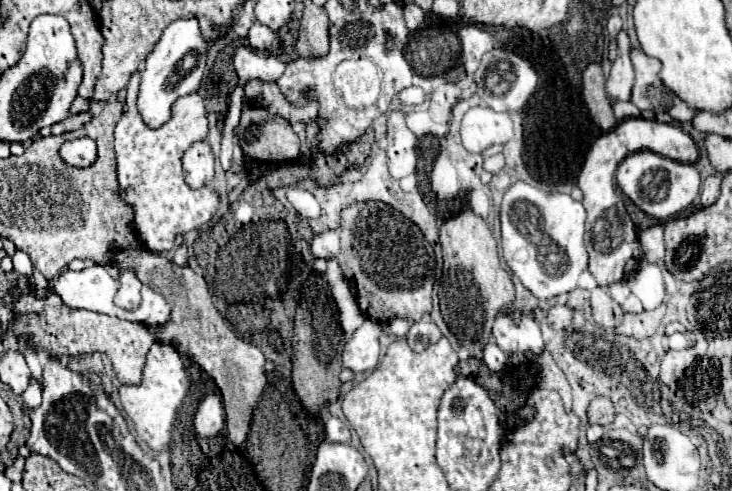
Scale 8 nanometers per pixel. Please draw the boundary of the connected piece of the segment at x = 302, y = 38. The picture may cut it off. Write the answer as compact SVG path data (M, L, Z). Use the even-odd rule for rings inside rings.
M305 1L295 51L303 59L325 57L329 53L329 15L311 1Z

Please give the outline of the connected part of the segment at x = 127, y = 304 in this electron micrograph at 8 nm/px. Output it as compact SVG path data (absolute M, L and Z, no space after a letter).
M117 271L119 273L119 293L117 293L117 305L121 309L137 309L141 303L141 282L133 271Z

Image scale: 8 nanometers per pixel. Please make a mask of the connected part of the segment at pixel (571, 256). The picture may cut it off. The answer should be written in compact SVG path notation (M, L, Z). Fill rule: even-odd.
M525 181L513 183L501 203L501 233L503 233L503 257L513 271L513 275L523 283L525 289L529 289L537 299L551 299L557 295L565 295L565 302L576 303L573 311L583 313L590 317L589 300L581 299L579 295L590 295L585 288L585 281L592 281L595 278L589 272L589 259L587 267L587 251L583 245L583 233L585 233L585 207L583 203L571 199L565 193L545 193Z

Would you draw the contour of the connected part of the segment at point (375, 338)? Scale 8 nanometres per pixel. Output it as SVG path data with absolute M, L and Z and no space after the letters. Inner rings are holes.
M367 319L345 343L345 349L341 355L343 367L351 369L353 373L373 371L381 353L379 335L381 335L381 325Z

